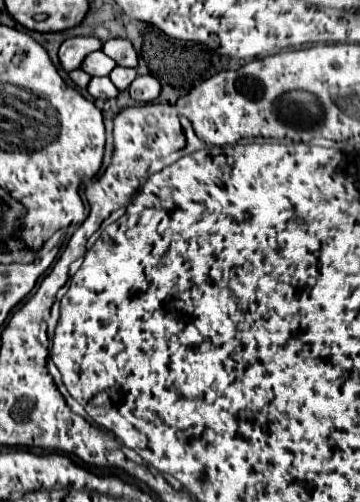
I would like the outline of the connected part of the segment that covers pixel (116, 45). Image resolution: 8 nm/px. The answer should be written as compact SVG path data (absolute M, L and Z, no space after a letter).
M108 39L102 45L102 51L122 67L136 67L138 65L136 51L130 45L130 41L126 41L126 39Z

